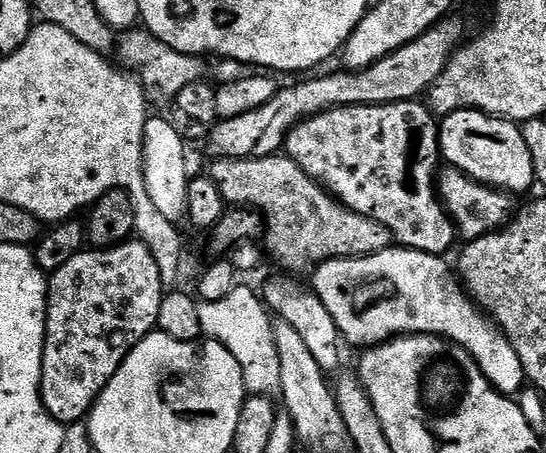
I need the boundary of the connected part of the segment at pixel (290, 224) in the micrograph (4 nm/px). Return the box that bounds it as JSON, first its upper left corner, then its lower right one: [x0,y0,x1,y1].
[207,153,394,272]

